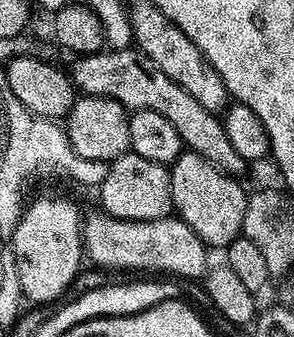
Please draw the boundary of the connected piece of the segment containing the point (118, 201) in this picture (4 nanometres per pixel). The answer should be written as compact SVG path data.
M126 154L108 164L106 181L98 188L103 214L131 223L149 223L173 214L170 171L163 163L146 161L141 155Z

